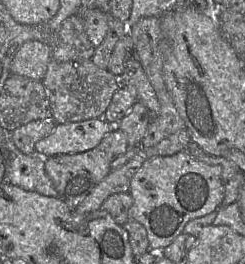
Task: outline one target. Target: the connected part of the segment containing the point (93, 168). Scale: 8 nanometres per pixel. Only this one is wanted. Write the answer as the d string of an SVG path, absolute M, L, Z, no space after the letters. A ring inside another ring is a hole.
M113 125L113 130L96 147L81 153L57 155L55 158L62 164L85 170L95 186L109 174L112 161L128 148L126 133Z

